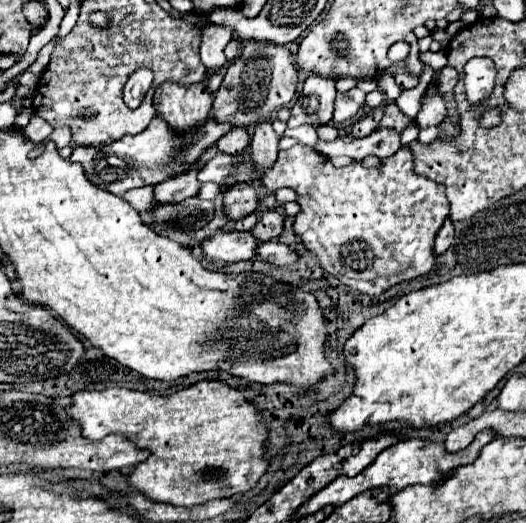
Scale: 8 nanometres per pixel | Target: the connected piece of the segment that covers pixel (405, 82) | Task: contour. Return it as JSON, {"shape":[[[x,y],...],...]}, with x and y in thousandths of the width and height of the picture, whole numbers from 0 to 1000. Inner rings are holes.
{"shape":[[[759,134],[749,145],[749,151],[764,172],[783,170],[797,159],[797,149],[779,145],[772,134]]]}

